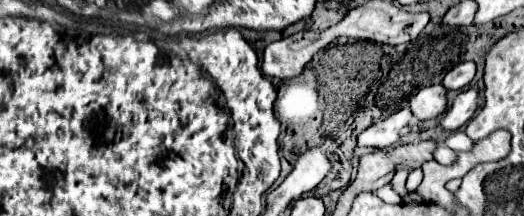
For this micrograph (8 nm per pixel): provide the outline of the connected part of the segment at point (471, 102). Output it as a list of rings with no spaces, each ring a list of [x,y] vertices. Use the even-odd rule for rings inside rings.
[[[474,88],[464,90],[454,98],[450,108],[440,116],[438,126],[444,130],[458,130],[468,122],[468,118],[472,118],[476,108],[478,108],[478,90]]]

